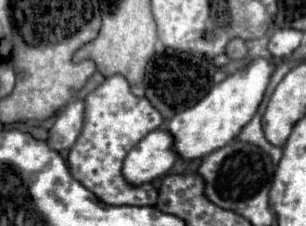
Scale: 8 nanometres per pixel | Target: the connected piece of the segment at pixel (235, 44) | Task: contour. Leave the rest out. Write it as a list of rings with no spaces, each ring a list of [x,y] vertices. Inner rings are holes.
[[[233,38],[233,40],[227,44],[225,54],[227,54],[229,58],[233,58],[233,60],[241,60],[241,58],[245,58],[245,54],[247,54],[245,42],[243,42],[241,38]]]

